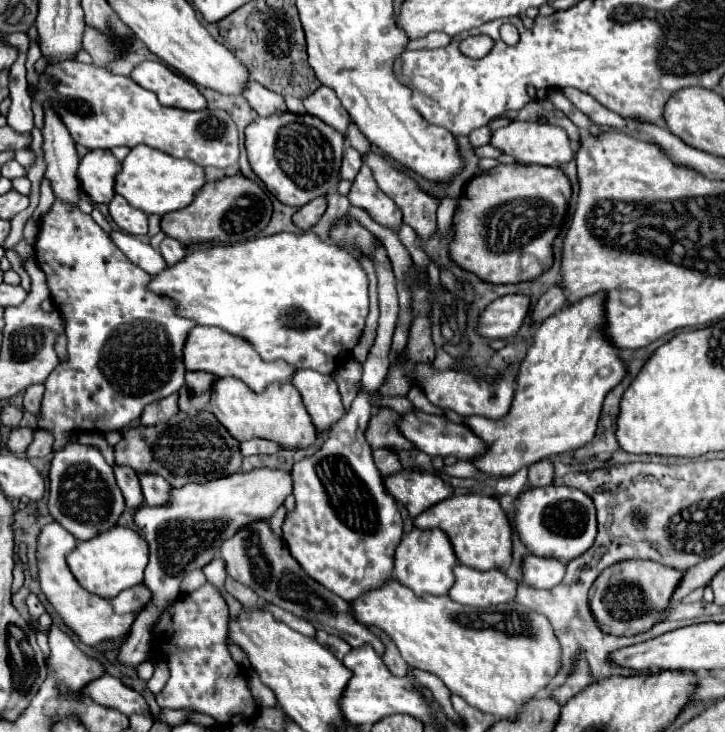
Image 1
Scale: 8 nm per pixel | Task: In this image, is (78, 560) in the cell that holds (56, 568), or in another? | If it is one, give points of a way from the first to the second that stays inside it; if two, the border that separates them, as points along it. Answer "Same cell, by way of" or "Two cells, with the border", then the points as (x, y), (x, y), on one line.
Two cells, with the border (79, 541), (74, 551), (67, 557), (67, 563), (76, 580), (88, 592), (97, 594), (102, 598), (115, 598), (120, 592), (143, 583)

